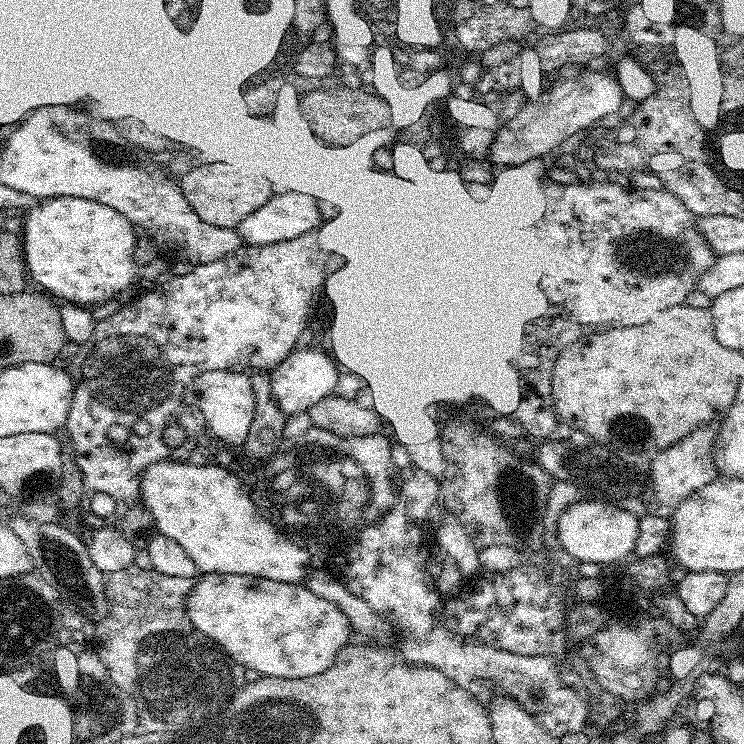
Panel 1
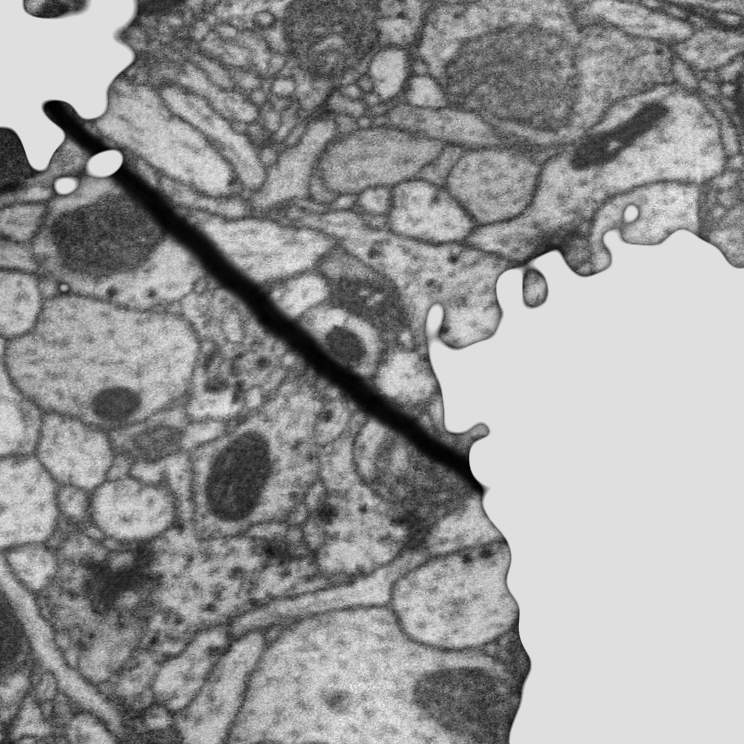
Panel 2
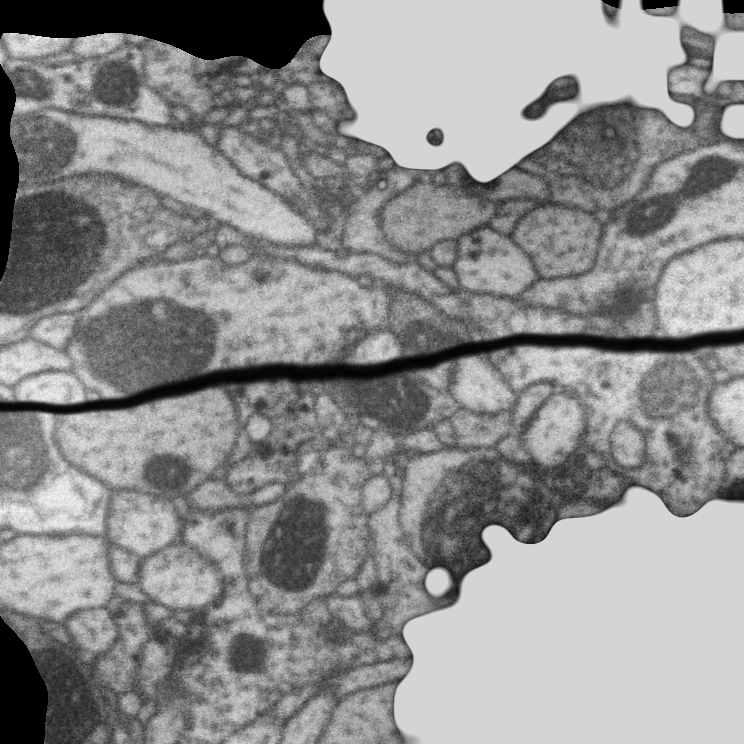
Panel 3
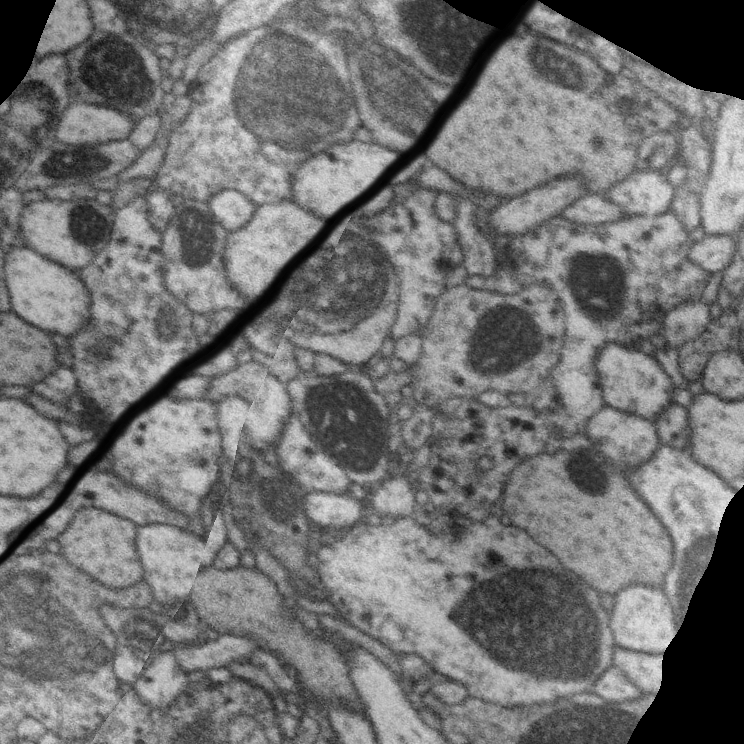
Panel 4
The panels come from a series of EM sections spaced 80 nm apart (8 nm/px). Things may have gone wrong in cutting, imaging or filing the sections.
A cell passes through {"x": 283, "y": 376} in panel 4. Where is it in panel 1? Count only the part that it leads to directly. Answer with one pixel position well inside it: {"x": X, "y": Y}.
{"x": 339, "y": 416}

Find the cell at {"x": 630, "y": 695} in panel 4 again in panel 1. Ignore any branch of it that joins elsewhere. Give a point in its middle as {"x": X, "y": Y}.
{"x": 727, "y": 235}

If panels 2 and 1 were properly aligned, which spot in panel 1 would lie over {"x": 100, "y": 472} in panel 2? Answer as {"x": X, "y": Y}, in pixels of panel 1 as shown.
{"x": 643, "y": 499}

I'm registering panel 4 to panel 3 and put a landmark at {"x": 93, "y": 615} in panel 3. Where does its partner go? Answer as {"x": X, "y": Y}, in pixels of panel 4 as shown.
{"x": 715, "y": 385}

